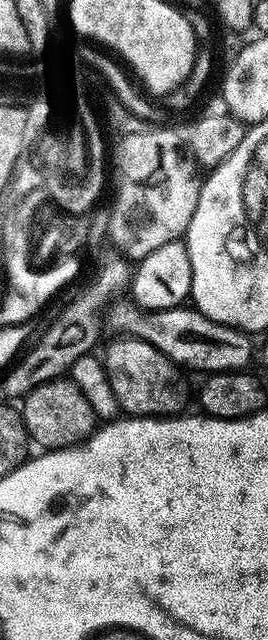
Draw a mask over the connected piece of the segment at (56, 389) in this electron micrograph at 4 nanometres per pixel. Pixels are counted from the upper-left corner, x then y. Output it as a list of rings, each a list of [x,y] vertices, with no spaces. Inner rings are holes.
[[[72,378],[48,380],[31,390],[23,397],[19,411],[25,421],[25,429],[29,432],[30,441],[38,444],[41,450],[56,450],[58,448],[76,449],[94,435],[99,421],[91,410],[91,402],[83,398],[79,386]]]

